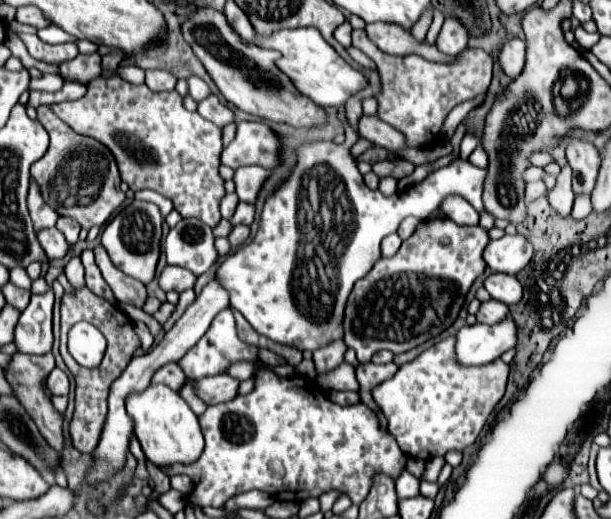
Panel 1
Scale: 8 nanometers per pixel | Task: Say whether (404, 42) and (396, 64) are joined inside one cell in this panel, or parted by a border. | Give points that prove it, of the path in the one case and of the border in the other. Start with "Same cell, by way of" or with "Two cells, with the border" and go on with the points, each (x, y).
Two cells, with the border (365, 30), (370, 41), (380, 51), (390, 55), (416, 54), (425, 57), (428, 61), (443, 64), (453, 64), (457, 62), (458, 57)

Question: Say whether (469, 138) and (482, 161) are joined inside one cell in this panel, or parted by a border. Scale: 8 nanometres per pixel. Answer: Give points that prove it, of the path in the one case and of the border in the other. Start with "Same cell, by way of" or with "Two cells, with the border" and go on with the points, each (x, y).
Two cells, with the border (469, 160), (472, 151), (474, 151), (474, 149), (476, 149), (476, 147), (478, 147), (479, 144), (481, 144)

